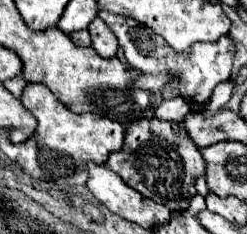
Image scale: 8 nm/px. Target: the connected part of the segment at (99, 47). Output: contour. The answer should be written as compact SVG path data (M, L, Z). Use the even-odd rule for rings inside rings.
M98 17L90 23L88 31L92 35L92 47L96 49L96 53L100 57L106 57L106 59L116 57L116 53L118 53L118 39L114 37L114 33Z

